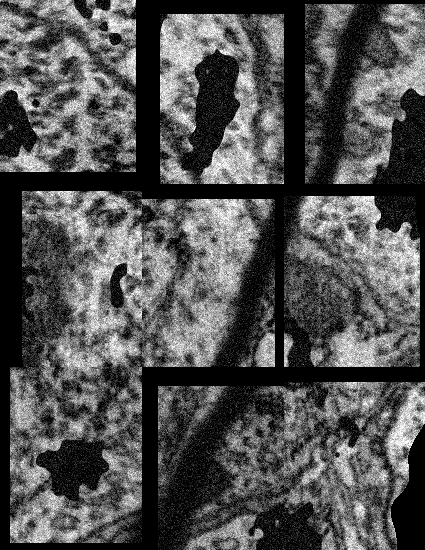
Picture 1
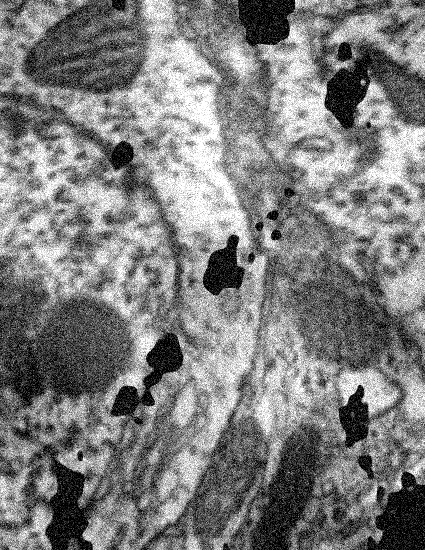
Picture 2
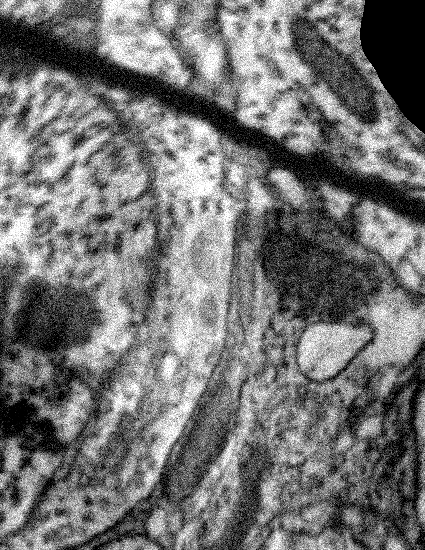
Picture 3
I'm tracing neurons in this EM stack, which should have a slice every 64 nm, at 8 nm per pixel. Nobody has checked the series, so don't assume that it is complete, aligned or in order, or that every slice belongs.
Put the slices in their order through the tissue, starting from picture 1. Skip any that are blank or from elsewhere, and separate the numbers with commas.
1, 3, 2

